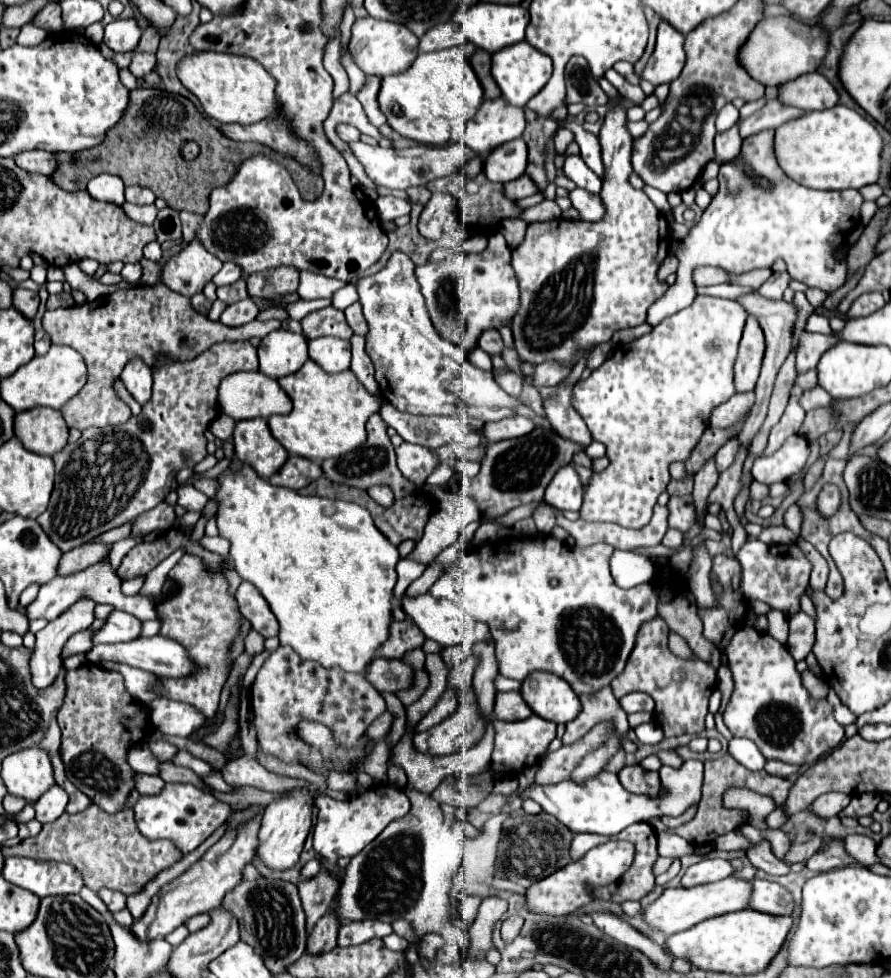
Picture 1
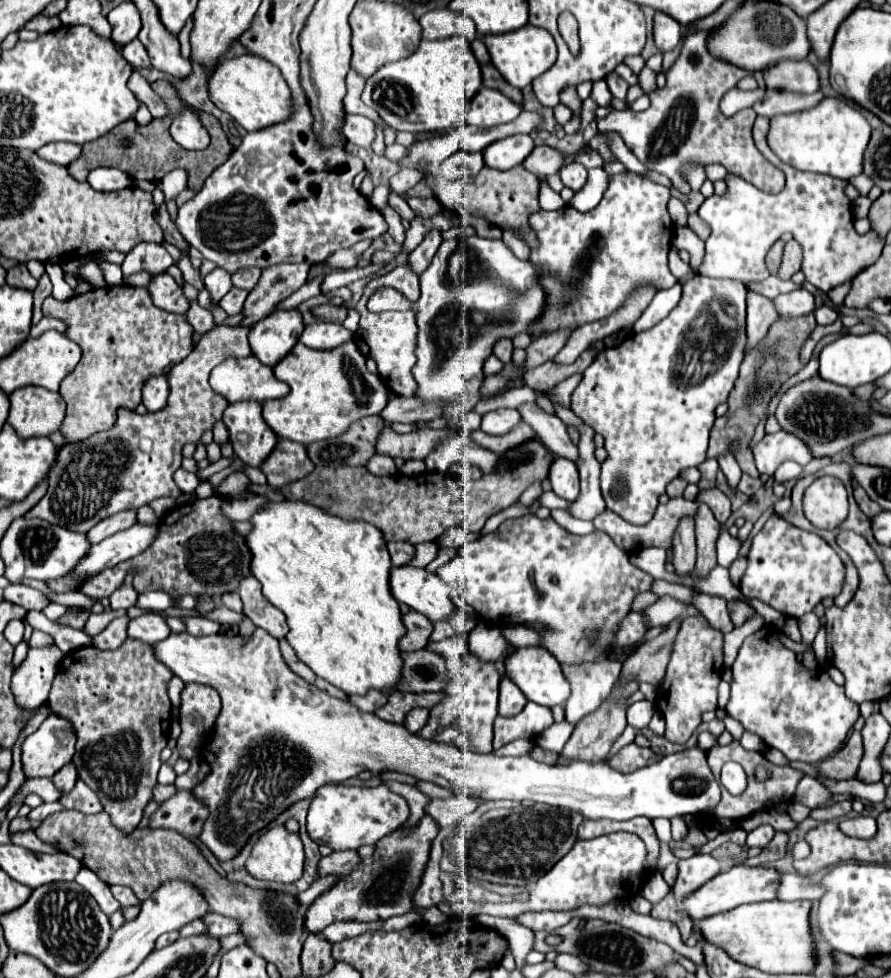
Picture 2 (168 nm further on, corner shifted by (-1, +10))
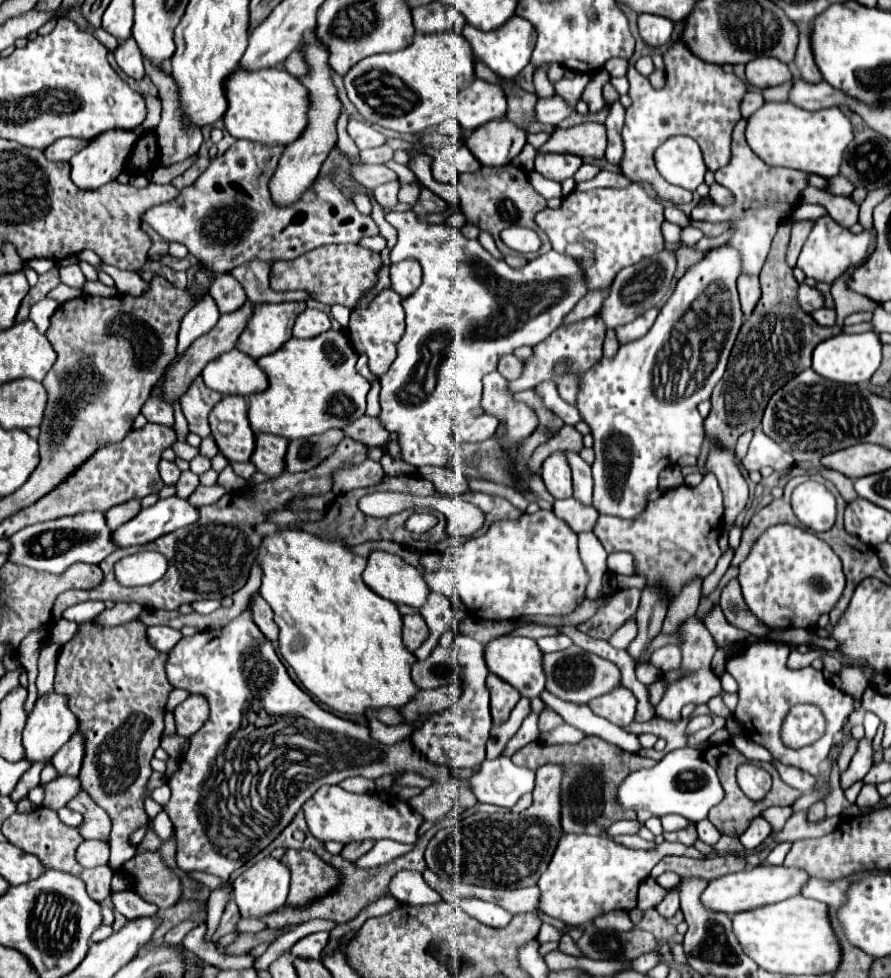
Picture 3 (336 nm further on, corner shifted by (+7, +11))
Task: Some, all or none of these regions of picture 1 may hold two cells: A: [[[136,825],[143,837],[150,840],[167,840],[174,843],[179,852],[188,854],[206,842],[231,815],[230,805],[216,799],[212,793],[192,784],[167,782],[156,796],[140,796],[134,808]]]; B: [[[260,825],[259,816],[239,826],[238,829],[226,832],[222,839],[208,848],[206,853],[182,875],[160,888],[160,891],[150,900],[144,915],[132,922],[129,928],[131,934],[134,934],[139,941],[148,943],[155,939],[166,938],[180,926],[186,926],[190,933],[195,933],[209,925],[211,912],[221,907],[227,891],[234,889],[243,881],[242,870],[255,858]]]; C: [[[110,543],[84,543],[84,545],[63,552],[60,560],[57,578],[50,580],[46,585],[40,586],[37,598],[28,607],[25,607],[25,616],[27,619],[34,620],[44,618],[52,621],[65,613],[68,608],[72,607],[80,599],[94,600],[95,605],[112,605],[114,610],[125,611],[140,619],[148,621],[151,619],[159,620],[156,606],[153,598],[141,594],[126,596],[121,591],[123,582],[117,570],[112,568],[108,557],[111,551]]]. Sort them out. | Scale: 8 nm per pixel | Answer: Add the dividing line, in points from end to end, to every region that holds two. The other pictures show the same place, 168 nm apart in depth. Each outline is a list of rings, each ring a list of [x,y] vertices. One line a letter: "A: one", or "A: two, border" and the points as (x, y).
A: one
B: two, border (210, 914), (208, 912), (195, 914), (185, 925)
C: two, border (107, 557), (93, 562), (86, 568), (57, 576)

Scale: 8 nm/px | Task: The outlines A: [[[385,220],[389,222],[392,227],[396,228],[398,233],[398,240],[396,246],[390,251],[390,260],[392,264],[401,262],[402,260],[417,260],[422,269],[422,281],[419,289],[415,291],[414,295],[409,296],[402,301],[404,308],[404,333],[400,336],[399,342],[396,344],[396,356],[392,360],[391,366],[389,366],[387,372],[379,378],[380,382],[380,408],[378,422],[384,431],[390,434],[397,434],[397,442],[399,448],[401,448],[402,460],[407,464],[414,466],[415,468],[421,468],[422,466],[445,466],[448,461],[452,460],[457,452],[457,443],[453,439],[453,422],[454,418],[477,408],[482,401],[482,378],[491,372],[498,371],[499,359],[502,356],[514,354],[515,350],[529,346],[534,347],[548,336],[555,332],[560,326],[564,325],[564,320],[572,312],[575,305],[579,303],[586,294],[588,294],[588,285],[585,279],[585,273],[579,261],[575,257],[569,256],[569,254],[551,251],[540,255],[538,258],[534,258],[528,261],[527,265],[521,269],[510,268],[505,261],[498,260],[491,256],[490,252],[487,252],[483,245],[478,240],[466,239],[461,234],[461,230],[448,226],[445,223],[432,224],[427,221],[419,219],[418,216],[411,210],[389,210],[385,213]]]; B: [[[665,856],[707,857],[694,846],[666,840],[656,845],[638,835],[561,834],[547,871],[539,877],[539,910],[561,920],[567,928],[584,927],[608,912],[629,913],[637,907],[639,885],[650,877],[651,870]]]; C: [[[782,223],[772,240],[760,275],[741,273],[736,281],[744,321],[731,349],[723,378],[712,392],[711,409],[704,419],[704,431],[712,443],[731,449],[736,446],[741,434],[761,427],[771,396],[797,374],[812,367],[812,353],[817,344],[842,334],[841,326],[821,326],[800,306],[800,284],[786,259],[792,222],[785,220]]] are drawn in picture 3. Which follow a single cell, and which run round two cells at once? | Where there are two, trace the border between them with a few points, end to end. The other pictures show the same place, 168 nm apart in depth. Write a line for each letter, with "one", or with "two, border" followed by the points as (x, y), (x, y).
A: one
B: two, border (605, 836), (630, 848), (649, 848), (655, 846)
C: two, border (760, 275), (758, 300), (750, 314), (744, 317)

